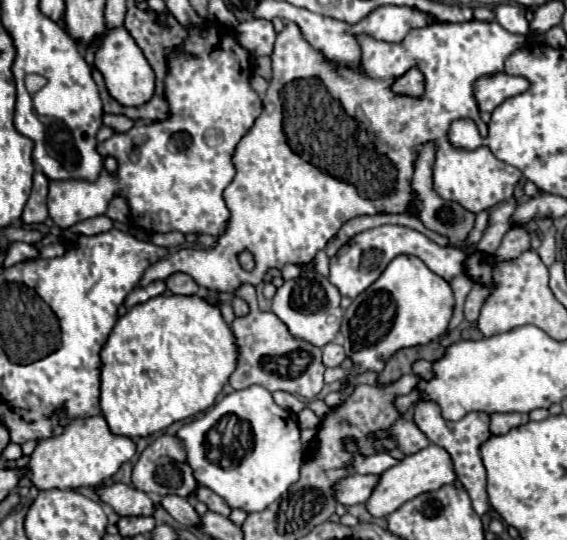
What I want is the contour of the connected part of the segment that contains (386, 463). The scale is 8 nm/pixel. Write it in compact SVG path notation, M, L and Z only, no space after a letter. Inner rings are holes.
M383 452L383 454L373 454L373 456L357 456L353 458L351 464L357 474L383 474L385 470L395 466L397 460Z

